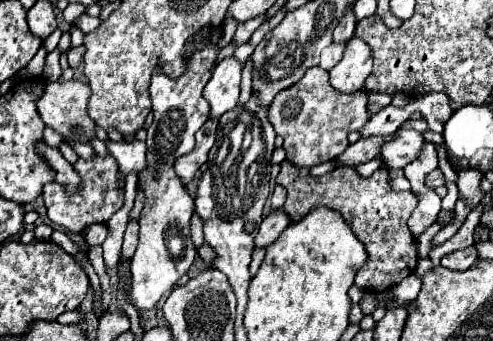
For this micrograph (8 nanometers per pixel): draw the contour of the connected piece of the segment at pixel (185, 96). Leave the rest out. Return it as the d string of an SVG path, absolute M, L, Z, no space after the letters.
M206 27L198 31L188 45L196 45L206 41L202 49L194 51L190 57L184 55L186 73L182 77L166 77L162 69L156 69L150 83L152 97L152 113L154 123L148 127L148 169L140 175L140 185L146 191L146 205L140 215L140 243L132 257L132 303L138 311L150 311L162 299L162 295L170 293L178 279L190 269L196 247L190 239L190 217L194 213L194 199L174 175L172 165L176 157L190 153L194 149L194 133L208 121L210 107L202 97L202 89L206 81L210 81L210 73L216 67L216 59L220 53L220 39L224 37L222 27Z

